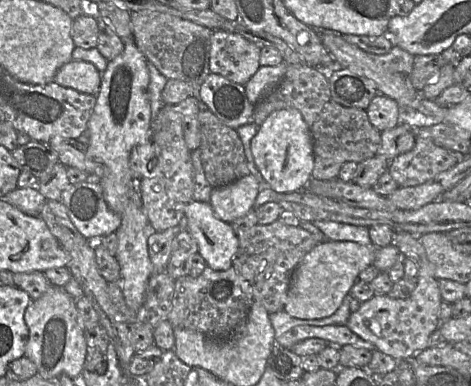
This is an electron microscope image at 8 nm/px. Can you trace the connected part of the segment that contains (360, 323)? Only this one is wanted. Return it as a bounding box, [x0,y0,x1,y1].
[345,231,442,360]

